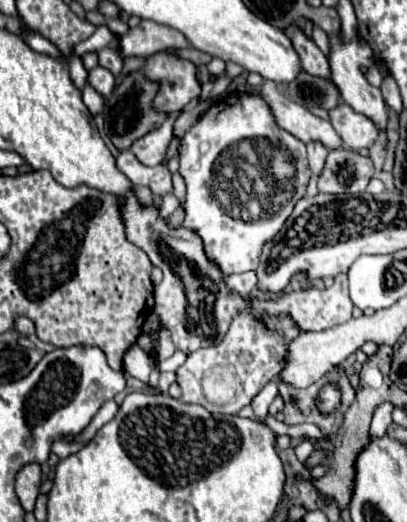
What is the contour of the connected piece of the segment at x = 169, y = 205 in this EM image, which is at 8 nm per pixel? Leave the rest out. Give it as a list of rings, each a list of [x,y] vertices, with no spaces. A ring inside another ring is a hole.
[[[173,193],[166,194],[162,198],[162,205],[160,208],[160,216],[168,218],[179,206],[179,201]]]

